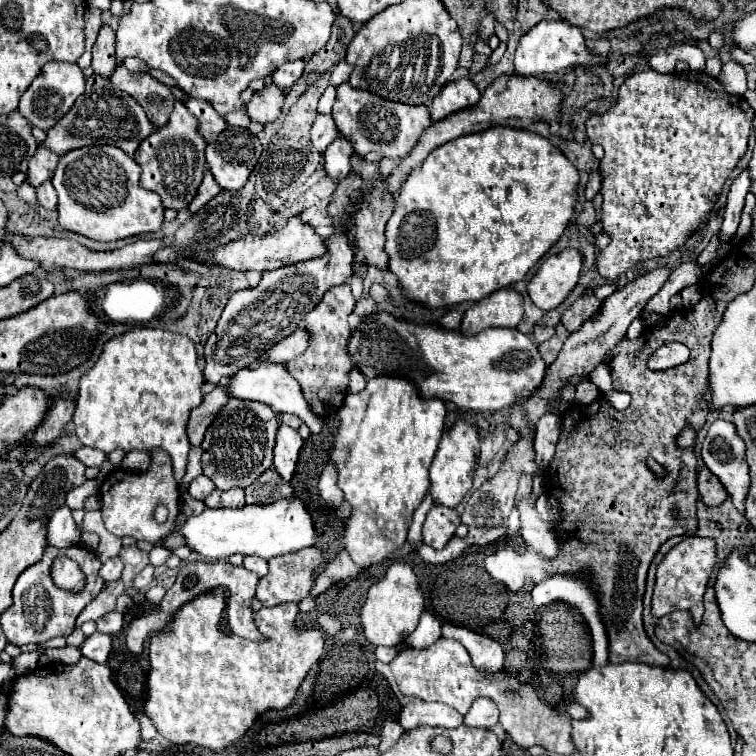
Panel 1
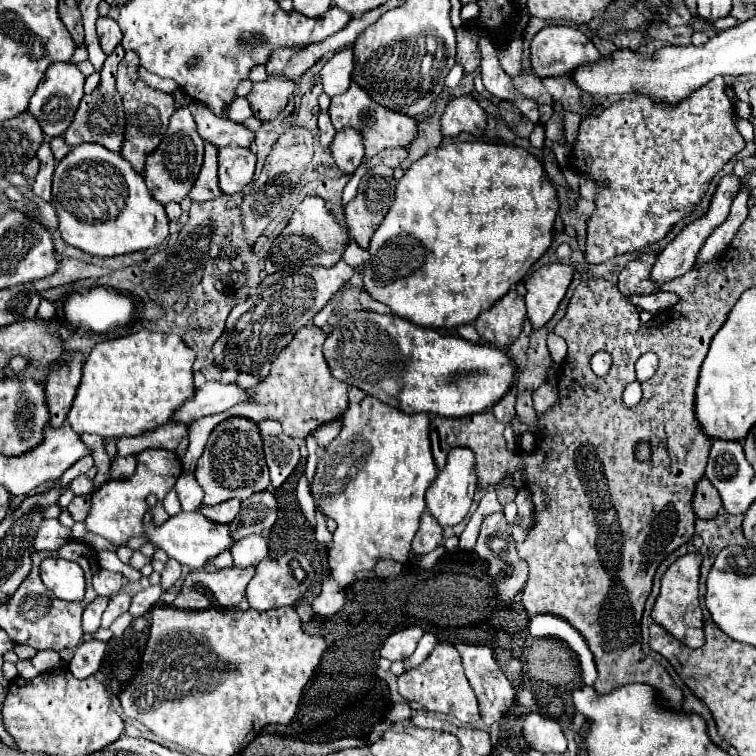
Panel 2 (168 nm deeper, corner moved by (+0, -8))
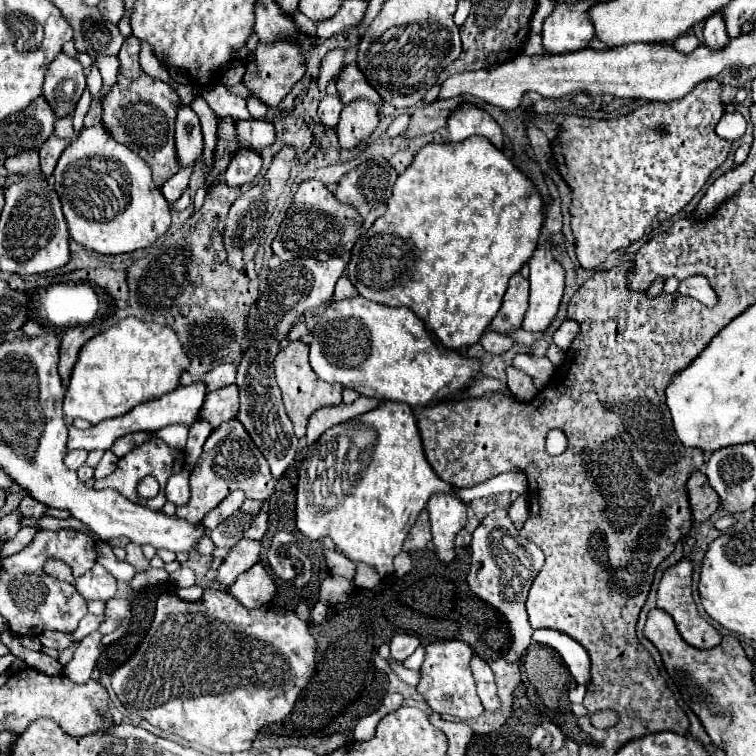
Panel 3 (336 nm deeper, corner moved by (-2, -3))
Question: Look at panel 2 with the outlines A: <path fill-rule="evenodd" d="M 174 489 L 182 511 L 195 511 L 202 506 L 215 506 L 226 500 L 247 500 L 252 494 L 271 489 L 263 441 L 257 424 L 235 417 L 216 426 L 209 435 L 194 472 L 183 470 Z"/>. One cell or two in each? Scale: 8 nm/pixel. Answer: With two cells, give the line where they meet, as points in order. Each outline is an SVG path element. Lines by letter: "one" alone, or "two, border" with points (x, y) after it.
A: two, border (194, 472), (194, 479), (203, 491), (200, 506)

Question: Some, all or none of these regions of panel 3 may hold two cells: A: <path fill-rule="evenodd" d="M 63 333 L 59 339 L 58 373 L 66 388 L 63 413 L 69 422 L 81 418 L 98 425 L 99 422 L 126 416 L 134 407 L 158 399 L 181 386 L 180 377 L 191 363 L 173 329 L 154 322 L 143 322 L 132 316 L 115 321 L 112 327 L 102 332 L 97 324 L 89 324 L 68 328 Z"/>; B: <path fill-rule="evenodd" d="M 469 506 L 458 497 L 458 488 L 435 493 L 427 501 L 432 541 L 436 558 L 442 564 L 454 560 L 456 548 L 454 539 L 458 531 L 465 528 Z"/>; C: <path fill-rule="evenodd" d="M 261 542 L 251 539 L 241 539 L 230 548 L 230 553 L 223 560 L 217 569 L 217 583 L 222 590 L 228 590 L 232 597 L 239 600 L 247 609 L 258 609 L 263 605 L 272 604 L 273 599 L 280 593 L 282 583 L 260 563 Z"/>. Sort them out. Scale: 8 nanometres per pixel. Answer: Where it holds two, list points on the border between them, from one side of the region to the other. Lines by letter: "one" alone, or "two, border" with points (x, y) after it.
A: two, border (100, 332), (95, 334), (80, 349), (66, 387)
B: one
C: two, border (258, 562), (242, 572), (229, 585), (228, 590)

